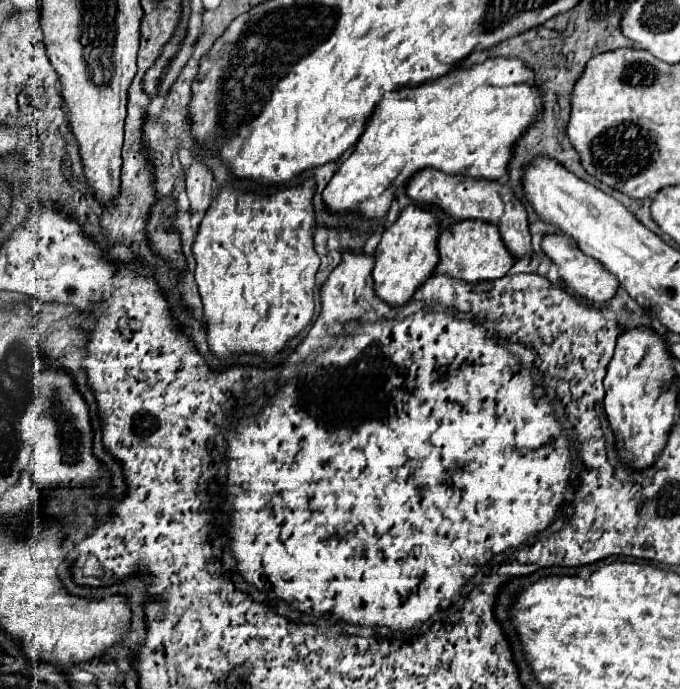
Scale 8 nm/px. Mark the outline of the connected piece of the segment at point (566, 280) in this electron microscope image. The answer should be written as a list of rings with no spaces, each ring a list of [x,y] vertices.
[[[555,233],[555,235],[545,235],[541,247],[543,247],[543,253],[545,253],[553,263],[559,265],[559,275],[561,275],[563,285],[565,285],[567,289],[571,289],[575,295],[585,297],[585,299],[589,299],[589,301],[593,301],[593,303],[605,303],[605,301],[609,301],[609,299],[617,293],[617,287],[619,287],[617,277],[615,277],[613,273],[609,273],[609,271],[607,271],[601,263],[597,263],[593,257],[585,255],[585,253],[575,245],[575,241],[573,241],[571,237],[559,235],[559,233]]]

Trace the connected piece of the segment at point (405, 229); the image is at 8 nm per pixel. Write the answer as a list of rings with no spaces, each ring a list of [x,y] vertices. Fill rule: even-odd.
[[[407,205],[397,221],[383,231],[383,239],[375,249],[375,267],[373,281],[375,293],[389,303],[391,307],[405,305],[415,289],[423,285],[435,271],[439,253],[437,253],[437,237],[439,237],[439,219],[431,209],[419,205]]]

